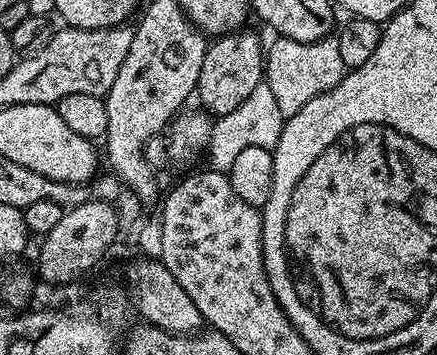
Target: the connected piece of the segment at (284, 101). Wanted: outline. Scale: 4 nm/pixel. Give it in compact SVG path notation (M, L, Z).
M330 36L323 41L303 42L290 38L276 37L265 52L265 81L275 100L279 112L285 119L290 118L307 104L308 100L329 91L345 78L347 69L343 64L336 37Z

